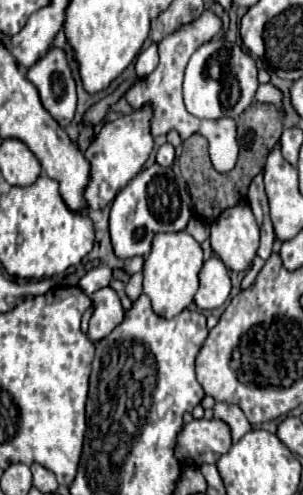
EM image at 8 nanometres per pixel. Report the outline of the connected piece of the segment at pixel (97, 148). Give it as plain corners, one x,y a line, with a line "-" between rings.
145,106
143,110
135,110
129,116
121,116
115,122
105,124
103,130
97,134
97,138
91,142
91,146
87,148
85,158
91,162
91,182
85,190
85,198
87,198
93,218
99,218
101,210
113,202
115,194
121,188
125,188
129,184
129,180
135,178
141,172
143,164
147,162
147,158
153,150
149,118
151,118
149,106

